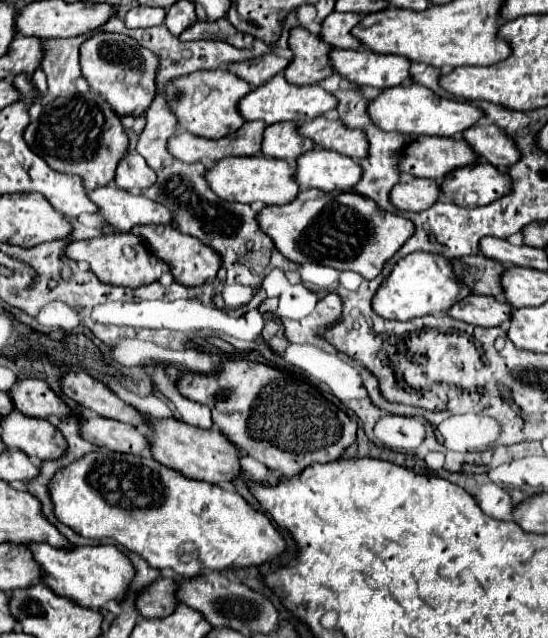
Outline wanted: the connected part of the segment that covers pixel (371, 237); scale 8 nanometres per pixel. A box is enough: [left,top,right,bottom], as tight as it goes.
[257,189,415,279]

